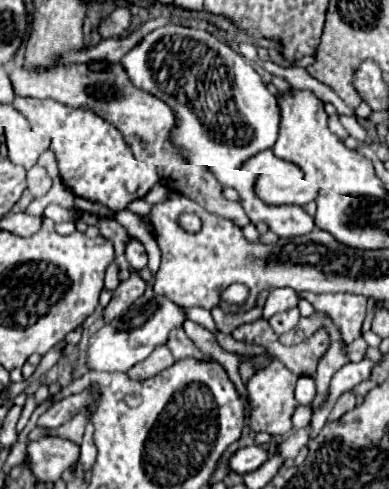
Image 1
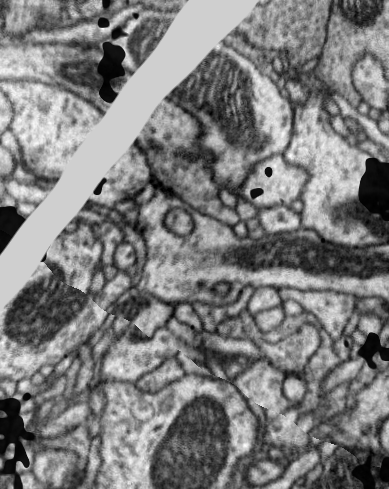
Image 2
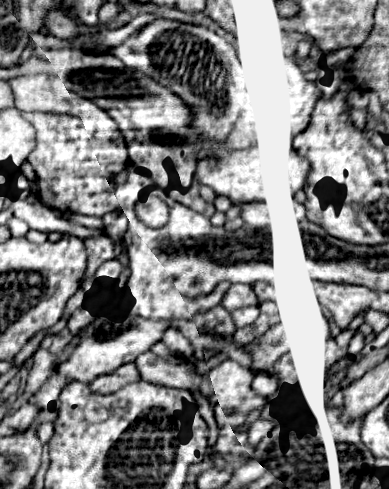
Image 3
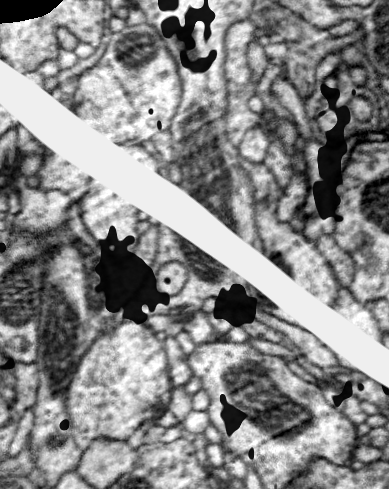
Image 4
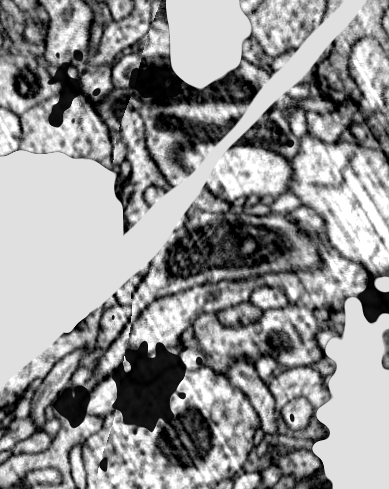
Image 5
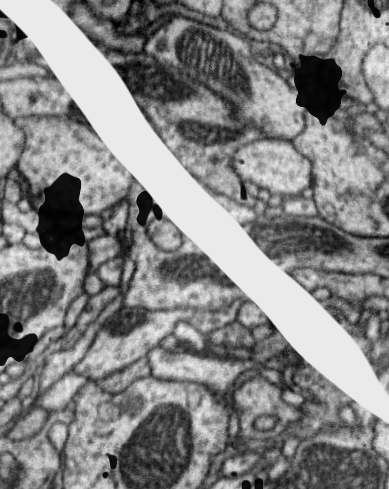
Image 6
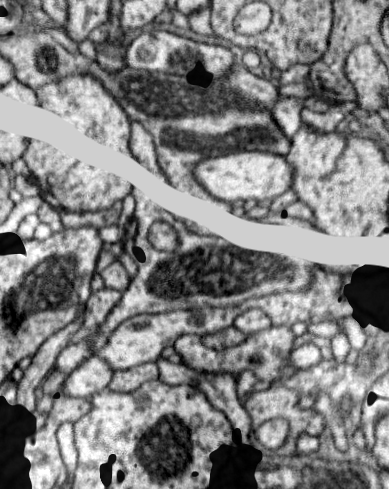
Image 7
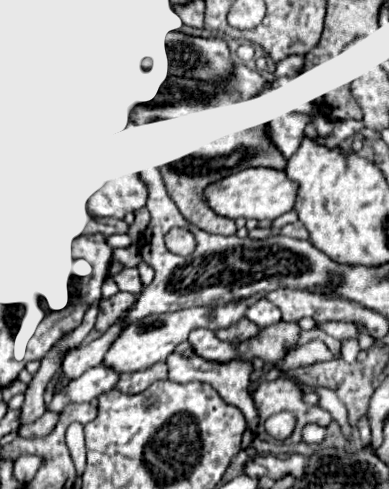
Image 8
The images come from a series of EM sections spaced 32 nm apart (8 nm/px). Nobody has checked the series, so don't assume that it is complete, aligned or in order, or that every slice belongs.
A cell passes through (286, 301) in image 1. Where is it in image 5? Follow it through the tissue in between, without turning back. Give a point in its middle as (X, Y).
(265, 298)

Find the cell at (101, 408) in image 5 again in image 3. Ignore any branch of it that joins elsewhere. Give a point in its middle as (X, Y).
(50, 392)

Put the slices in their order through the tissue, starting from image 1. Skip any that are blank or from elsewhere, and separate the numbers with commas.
1, 2, 3, 6, 4, 8, 7, 5

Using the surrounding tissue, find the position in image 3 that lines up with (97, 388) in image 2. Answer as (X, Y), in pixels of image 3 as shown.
(51, 388)

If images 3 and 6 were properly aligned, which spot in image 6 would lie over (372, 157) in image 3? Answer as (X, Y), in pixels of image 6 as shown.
(375, 155)

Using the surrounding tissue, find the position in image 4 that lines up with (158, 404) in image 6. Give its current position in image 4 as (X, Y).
(359, 215)

